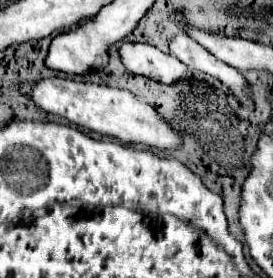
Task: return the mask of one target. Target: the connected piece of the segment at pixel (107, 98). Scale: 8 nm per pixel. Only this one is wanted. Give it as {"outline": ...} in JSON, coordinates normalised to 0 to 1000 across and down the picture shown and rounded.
{"outline":[[[165,281],[121,309],[77,302],[77,331],[106,338],[121,367],[165,403],[231,417],[253,439],[275,439],[282,453],[326,460],[341,475],[414,489],[436,511],[531,518],[582,540],[656,540],[670,518],[663,475],[634,468],[634,453],[560,381],[509,360],[473,324],[429,324],[326,295],[275,295],[253,281]]]}

